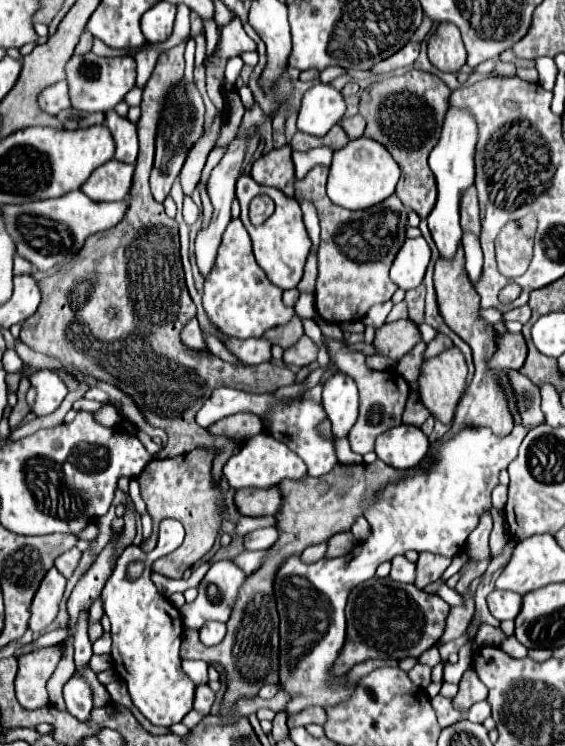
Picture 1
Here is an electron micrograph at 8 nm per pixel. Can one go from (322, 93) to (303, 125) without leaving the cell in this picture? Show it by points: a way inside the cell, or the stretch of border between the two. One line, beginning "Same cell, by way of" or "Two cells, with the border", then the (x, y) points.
Same cell, by way of (315, 104)

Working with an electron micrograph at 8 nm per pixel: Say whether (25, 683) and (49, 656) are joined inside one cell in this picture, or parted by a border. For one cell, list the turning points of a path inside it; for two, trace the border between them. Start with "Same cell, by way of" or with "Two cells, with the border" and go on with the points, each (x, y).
Same cell, by way of (35, 665)

